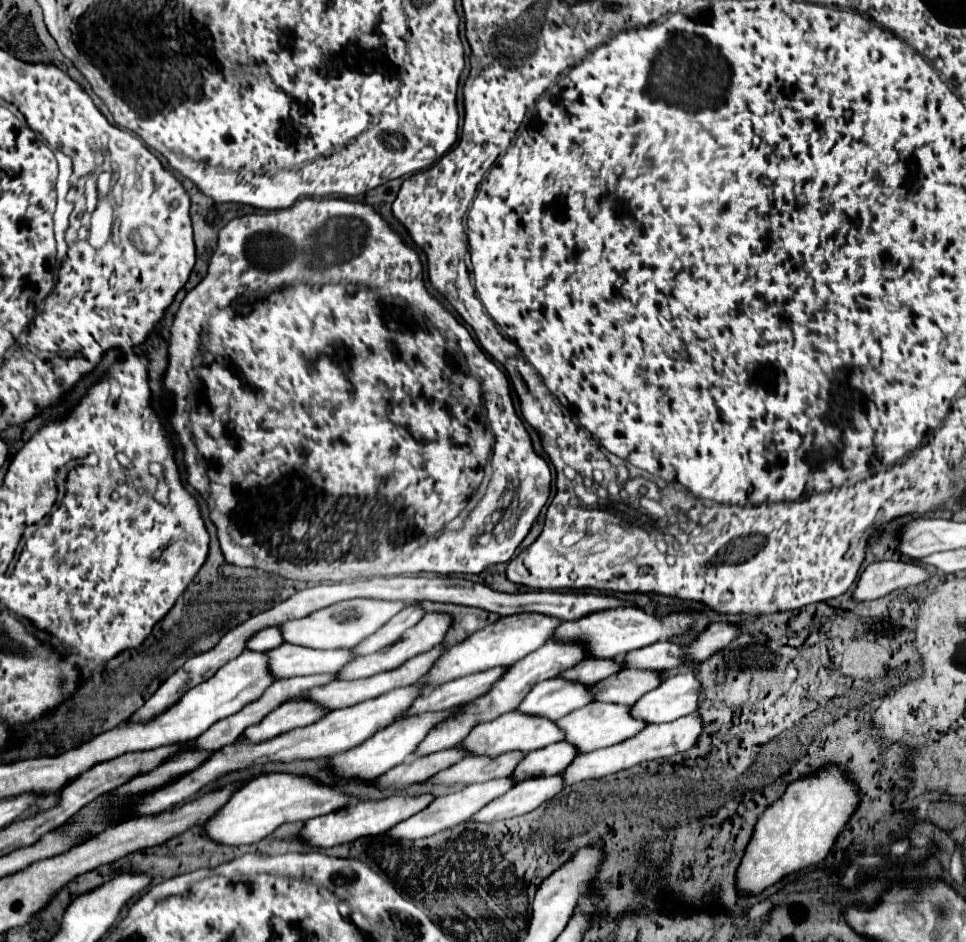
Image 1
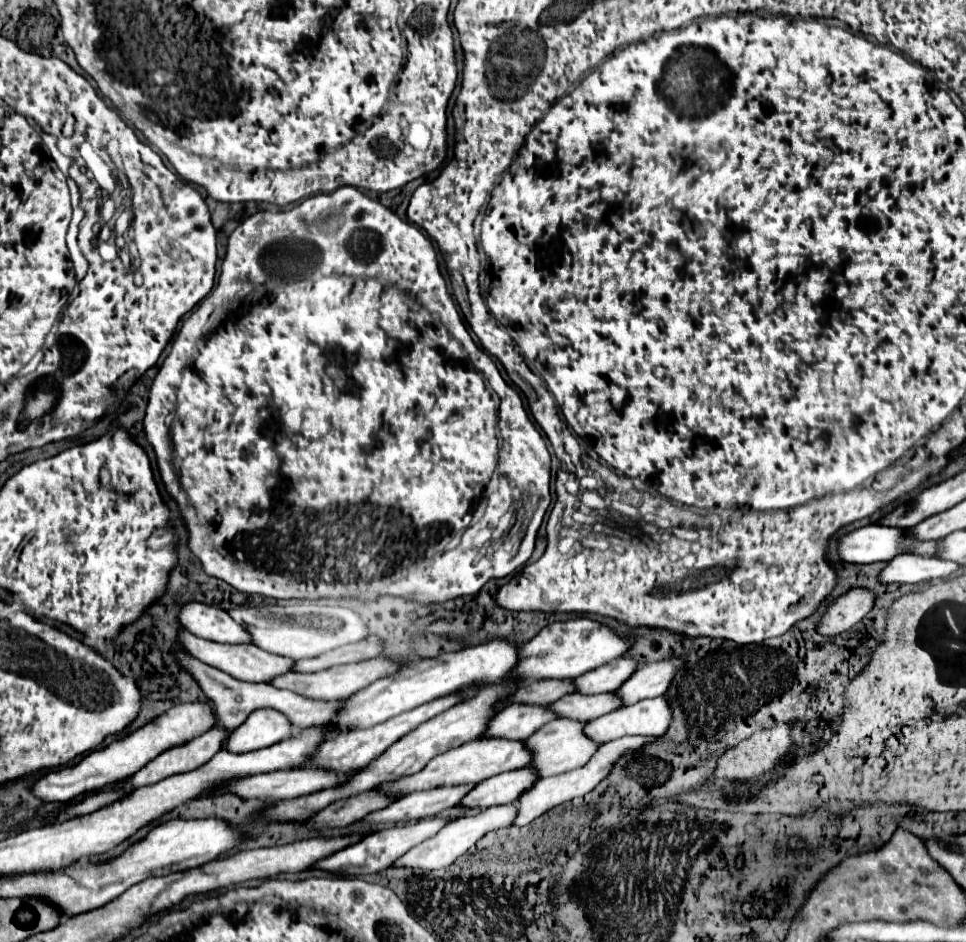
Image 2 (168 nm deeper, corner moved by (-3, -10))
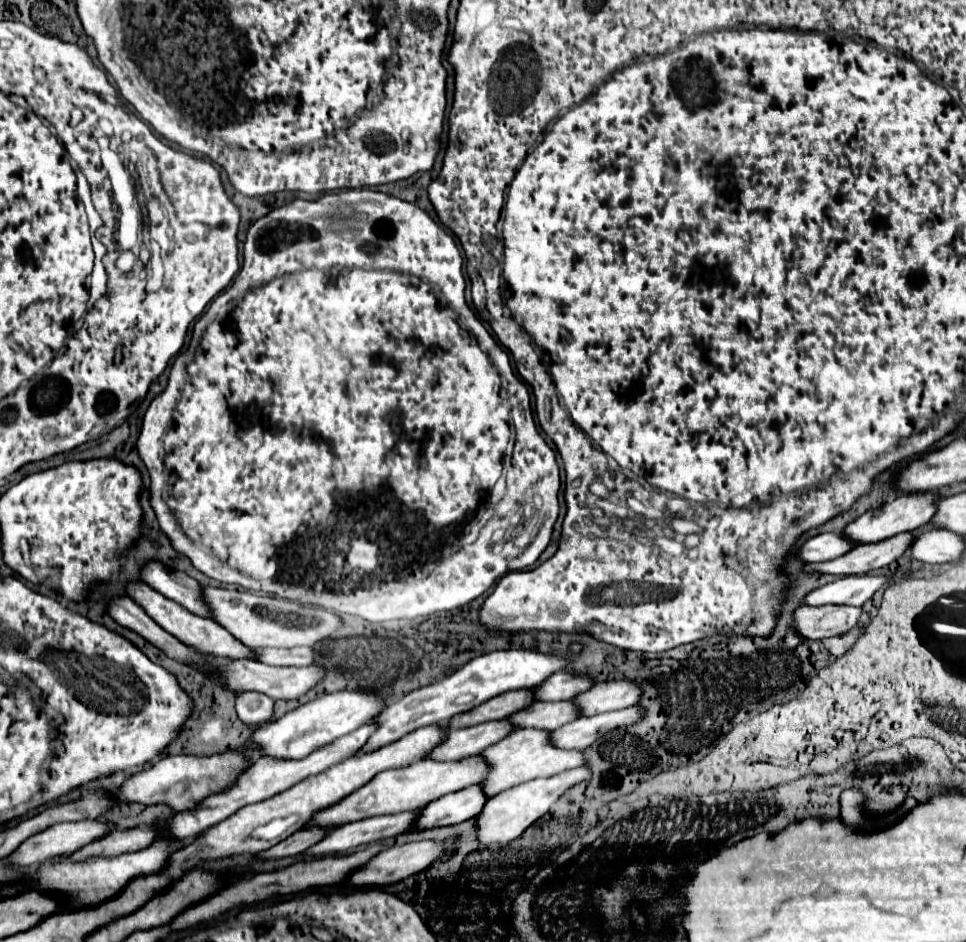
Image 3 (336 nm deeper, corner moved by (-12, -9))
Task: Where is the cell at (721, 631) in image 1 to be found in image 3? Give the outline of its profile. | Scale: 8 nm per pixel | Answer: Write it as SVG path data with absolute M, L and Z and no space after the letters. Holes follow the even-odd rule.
M611 680L601 682L587 690L587 694L575 696L581 712L585 716L595 716L611 710L621 710L639 704L643 698L643 688L631 680Z

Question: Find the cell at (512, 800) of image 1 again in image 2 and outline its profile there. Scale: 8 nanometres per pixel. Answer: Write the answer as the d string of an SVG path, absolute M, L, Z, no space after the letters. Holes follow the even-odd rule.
M514 803L494 805L494 807L488 807L488 809L482 809L478 815L464 815L464 817L452 821L452 823L446 823L446 827L442 827L442 831L438 831L438 835L418 843L418 847L412 847L406 855L402 855L402 859L396 859L392 863L392 867L410 867L410 869L424 869L424 871L448 867L460 855L464 855L488 831L500 829L500 827L510 827L512 821L514 821L514 815L516 815Z

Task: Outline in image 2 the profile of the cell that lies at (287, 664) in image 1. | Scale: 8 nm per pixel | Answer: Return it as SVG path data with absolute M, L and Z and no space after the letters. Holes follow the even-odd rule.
M182 627L182 647L186 647L186 651L188 651L190 655L194 655L196 659L204 661L206 665L212 665L212 667L216 667L216 669L222 669L222 671L234 675L236 679L256 681L256 683L270 683L272 677L290 671L290 667L294 665L292 659L274 655L274 653L268 653L268 651L262 651L262 649L258 649L256 645L228 645L228 643L222 645L222 643L214 643L214 641L210 641L210 639L196 637L196 635L192 635L190 631L186 631L184 627Z

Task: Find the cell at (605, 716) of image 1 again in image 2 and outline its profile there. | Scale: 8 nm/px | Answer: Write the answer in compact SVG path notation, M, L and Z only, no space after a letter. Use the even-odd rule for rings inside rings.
M554 719L554 723L546 723L546 727L534 731L534 735L530 735L530 739L524 741L526 747L530 747L530 751L534 751L534 763L530 763L530 767L534 767L534 771L538 771L540 779L560 775L560 773L578 769L588 763L588 759L596 753L596 749L600 745L596 745L592 739L588 739L582 729L584 729L584 725L578 721Z

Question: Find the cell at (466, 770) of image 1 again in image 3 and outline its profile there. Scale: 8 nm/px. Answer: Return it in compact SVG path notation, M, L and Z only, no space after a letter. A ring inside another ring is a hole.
M423 808L409 810L409 812L399 812L399 814L385 814L385 816L373 816L373 818L363 818L357 822L343 824L335 828L323 842L319 842L311 854L341 854L347 850L353 850L361 844L373 844L389 836L397 836L407 832L421 814Z

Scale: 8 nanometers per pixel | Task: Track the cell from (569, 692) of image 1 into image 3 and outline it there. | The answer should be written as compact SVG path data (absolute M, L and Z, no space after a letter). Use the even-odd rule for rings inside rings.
M495 720L495 722L483 722L477 726L451 730L451 738L431 754L431 758L441 760L459 760L471 754L479 754L485 748L493 746L495 742L501 742L509 734L513 734L517 728L509 720Z

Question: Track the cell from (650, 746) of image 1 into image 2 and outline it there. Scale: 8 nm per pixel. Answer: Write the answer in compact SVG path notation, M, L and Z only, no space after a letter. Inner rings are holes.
M622 737L622 739L616 739L616 741L610 741L610 743L604 743L600 745L600 749L596 751L596 755L590 757L590 761L580 767L580 769L574 769L574 771L568 771L568 773L562 773L562 775L554 775L554 777L546 777L546 779L540 779L536 783L536 787L532 787L530 791L524 791L520 797L518 797L518 815L514 819L514 825L516 827L522 827L522 825L528 825L530 821L534 821L536 817L540 817L542 813L546 813L548 809L560 805L560 803L566 803L574 797L584 797L586 793L590 793L608 773L610 773L610 765L624 753L632 753L636 751L638 747L642 747L646 741L650 741L652 737Z

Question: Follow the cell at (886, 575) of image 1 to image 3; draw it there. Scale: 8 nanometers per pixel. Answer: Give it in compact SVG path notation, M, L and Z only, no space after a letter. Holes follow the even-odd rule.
M801 606L795 610L795 628L805 638L831 638L849 632L861 616L863 608L857 606Z

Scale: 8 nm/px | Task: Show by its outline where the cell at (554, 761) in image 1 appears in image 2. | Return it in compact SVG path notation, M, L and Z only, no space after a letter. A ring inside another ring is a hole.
M530 767L494 775L486 781L480 781L472 791L464 795L464 799L458 805L466 809L474 809L474 807L486 809L494 805L514 803L520 797L520 793L528 791L536 781L538 781L536 771Z

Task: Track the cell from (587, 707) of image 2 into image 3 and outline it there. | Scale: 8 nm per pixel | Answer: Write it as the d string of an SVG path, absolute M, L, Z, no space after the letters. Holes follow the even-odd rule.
M537 702L531 710L523 710L523 714L513 714L511 722L519 722L519 728L541 728L541 730L557 730L573 720L577 720L581 708L575 702Z

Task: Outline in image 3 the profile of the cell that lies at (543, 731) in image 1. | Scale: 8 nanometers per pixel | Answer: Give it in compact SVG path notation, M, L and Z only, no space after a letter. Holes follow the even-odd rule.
M481 754L467 756L463 760L451 760L451 762L439 762L439 760L427 758L423 762L415 762L399 770L385 770L383 774L377 774L371 782L367 782L363 790L357 790L355 794L351 794L351 798L345 798L343 802L339 802L339 806L331 806L331 810L323 810L323 814L319 814L319 818L315 818L311 826L315 824L319 826L339 826L341 824L343 826L347 822L363 820L369 816L415 810L433 800L439 800L445 794L459 792L471 784L483 782L489 770L491 770L491 764Z

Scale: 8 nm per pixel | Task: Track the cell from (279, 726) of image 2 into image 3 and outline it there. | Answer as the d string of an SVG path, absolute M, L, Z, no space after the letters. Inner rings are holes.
M243 692L237 696L237 716L239 720L251 728L263 728L273 720L275 702L259 692Z

